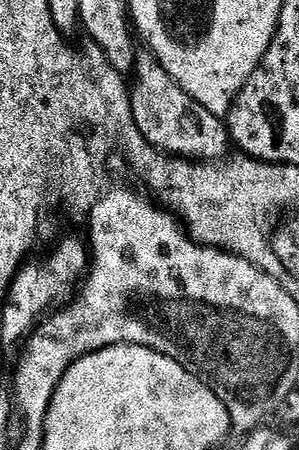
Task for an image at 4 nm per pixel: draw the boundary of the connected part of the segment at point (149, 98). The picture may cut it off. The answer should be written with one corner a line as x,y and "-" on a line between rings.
150,53
136,56
136,67
130,76
130,94
132,116
150,145
168,155
193,161
219,161
229,154
230,136
225,120
210,113
210,109
202,109

